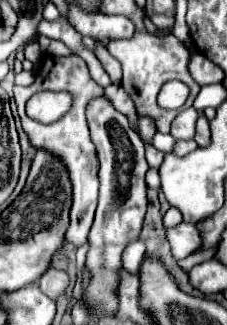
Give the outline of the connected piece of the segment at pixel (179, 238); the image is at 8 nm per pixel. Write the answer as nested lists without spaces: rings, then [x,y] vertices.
[[[178,223],[176,227],[166,229],[166,237],[170,243],[172,257],[176,261],[184,259],[190,253],[194,253],[196,249],[200,249],[200,243],[202,243],[196,225],[190,225],[190,223]]]

